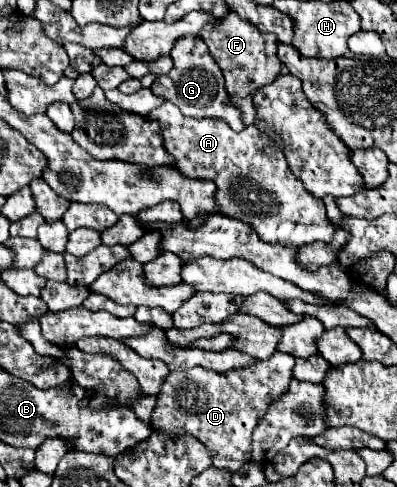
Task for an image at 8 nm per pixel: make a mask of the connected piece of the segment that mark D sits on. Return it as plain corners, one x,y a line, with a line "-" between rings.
278,351
268,361
258,361
224,375
200,367
184,373
172,371
158,395
160,403
156,405
156,415
152,415
152,427
166,435
194,435
208,447
214,467
232,467
232,471
238,471
252,457
254,427
270,405
288,391
294,379
294,365
296,359
292,355

